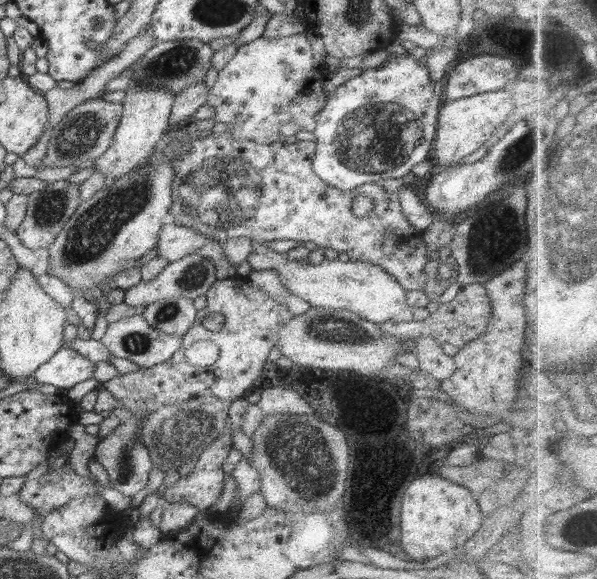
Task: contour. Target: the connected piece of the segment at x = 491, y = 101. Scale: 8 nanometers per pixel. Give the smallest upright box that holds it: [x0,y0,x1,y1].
[430,91,514,170]

